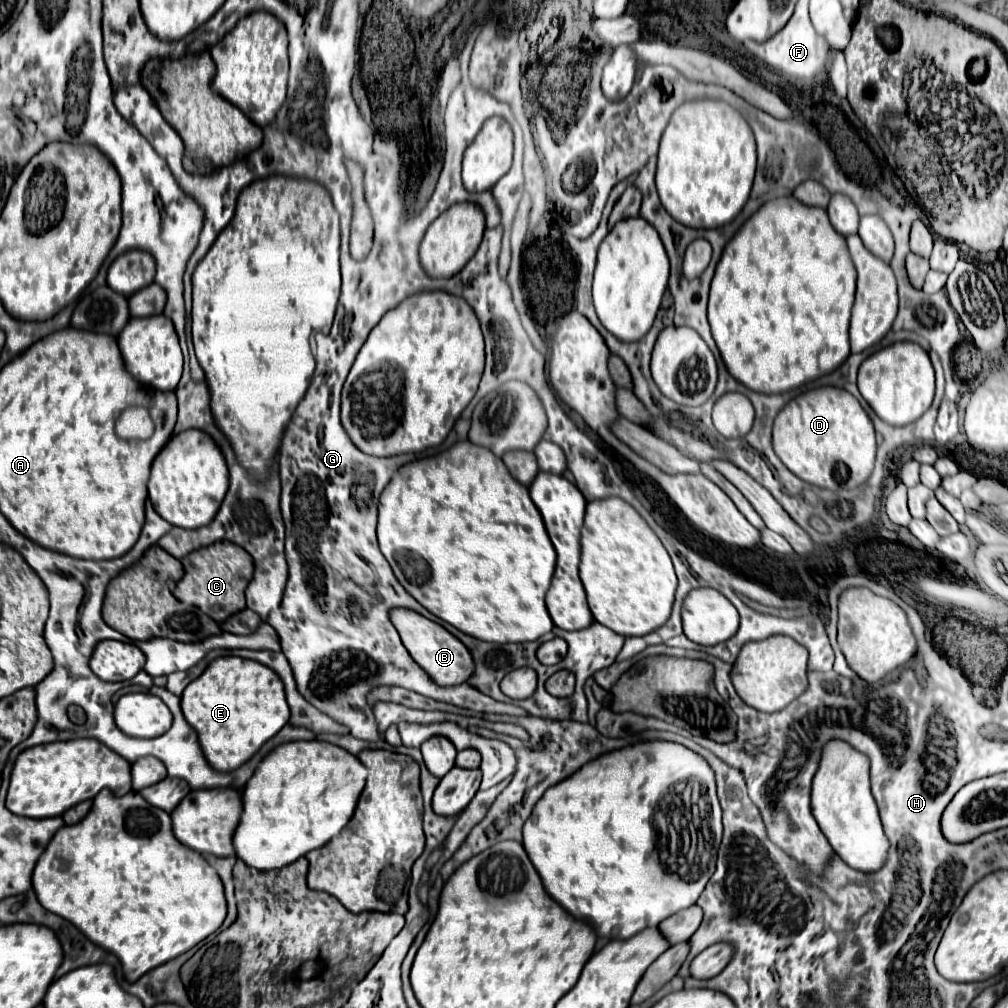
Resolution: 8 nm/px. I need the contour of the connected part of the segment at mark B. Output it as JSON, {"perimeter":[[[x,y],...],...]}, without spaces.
{"perimeter":[[[392,608],[390,610],[390,620],[392,620],[394,628],[398,630],[406,650],[410,652],[410,656],[416,660],[416,664],[420,668],[426,670],[426,674],[438,686],[462,684],[474,672],[474,662],[472,662],[472,656],[470,656],[468,648],[456,636],[452,636],[444,626],[440,626],[438,622],[428,620],[428,618],[420,616],[418,612],[410,610],[410,608]]]}

